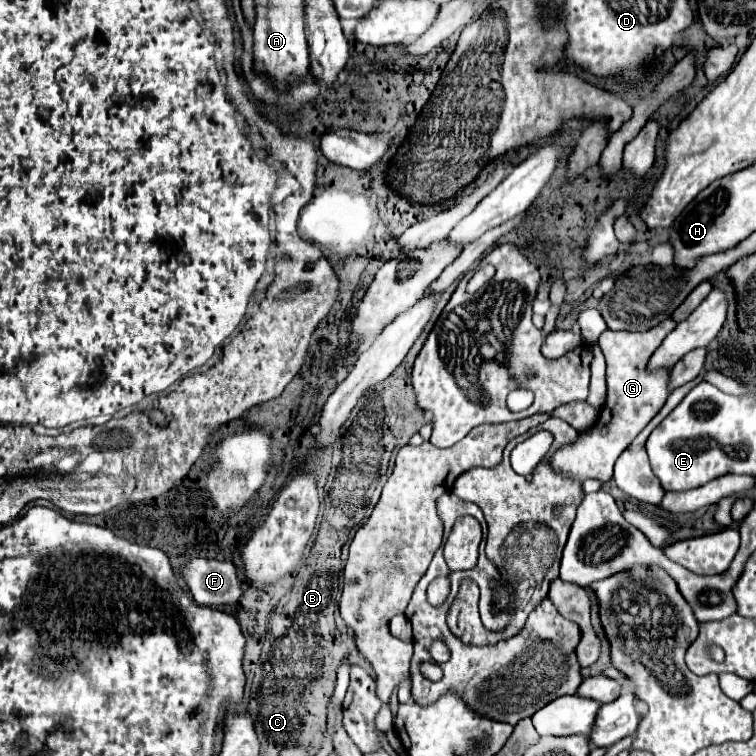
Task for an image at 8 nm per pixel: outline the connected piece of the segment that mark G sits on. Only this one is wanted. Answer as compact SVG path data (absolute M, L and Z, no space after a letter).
M672 319L662 321L660 325L644 331L610 331L606 329L600 335L600 349L606 357L606 407L600 411L600 419L588 433L580 433L574 443L562 445L552 457L550 467L558 471L564 479L570 481L586 481L598 479L606 483L612 479L612 469L620 453L632 443L632 439L648 425L648 421L662 409L668 397L668 371L658 369L648 373L646 363L662 339L676 327Z

